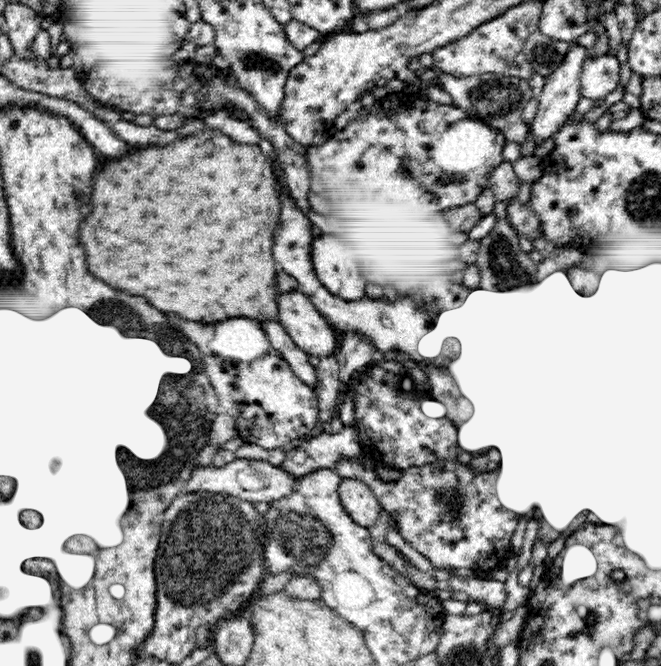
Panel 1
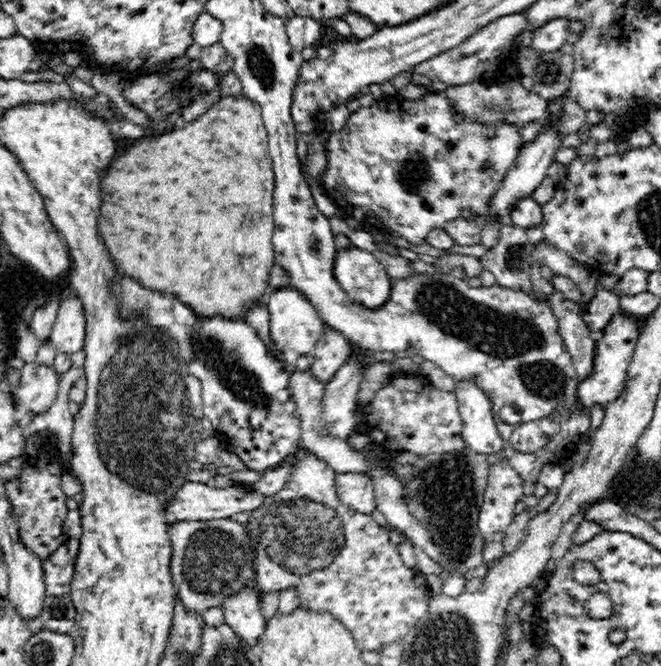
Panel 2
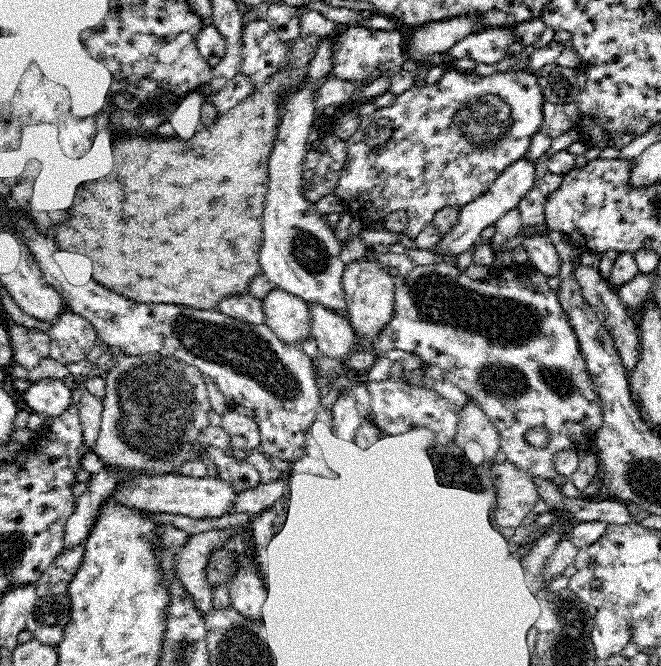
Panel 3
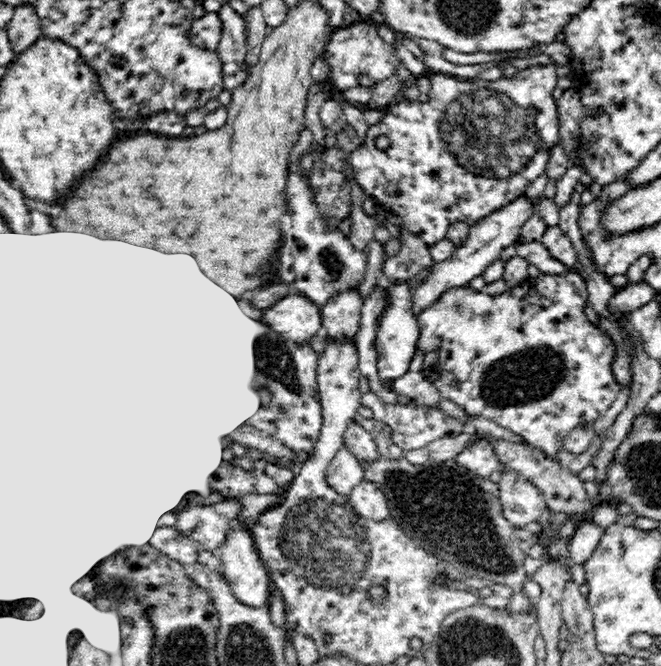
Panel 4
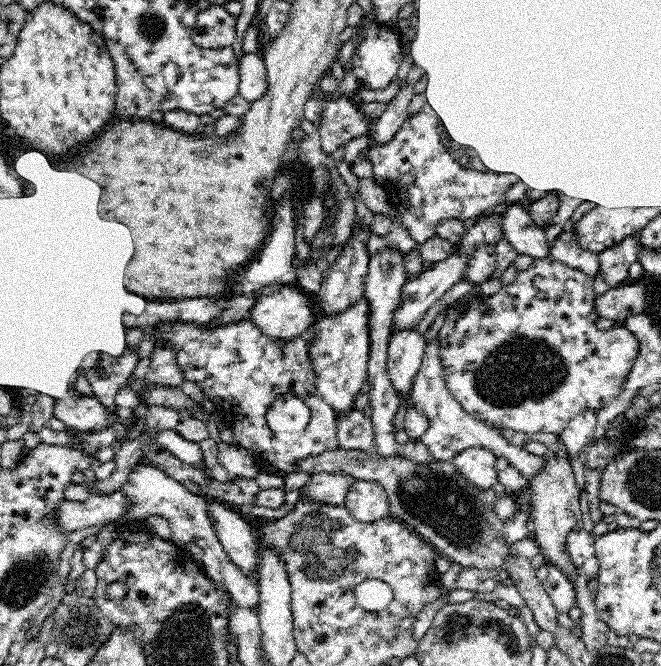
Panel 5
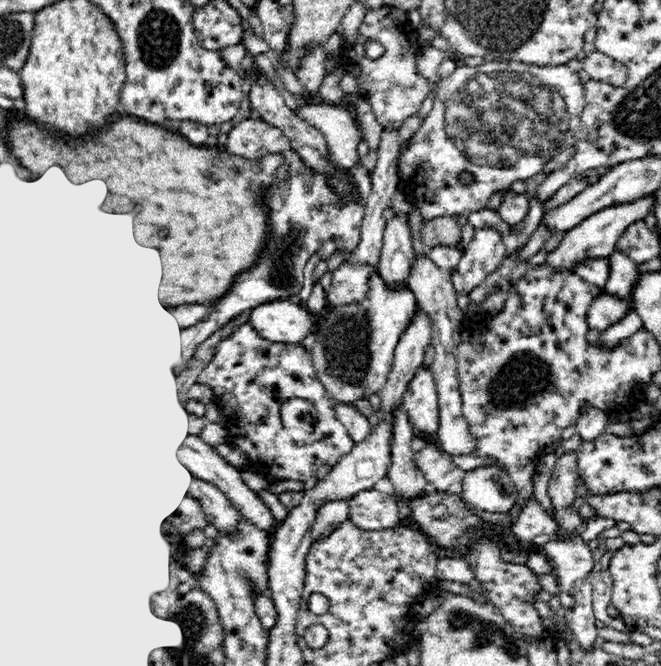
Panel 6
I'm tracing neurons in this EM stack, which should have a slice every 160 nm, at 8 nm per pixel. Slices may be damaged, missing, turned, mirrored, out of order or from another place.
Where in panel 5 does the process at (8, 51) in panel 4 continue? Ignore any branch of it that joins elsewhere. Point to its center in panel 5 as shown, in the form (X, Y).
(1, 26)

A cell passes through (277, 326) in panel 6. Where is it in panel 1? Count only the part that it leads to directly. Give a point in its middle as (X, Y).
(306, 325)

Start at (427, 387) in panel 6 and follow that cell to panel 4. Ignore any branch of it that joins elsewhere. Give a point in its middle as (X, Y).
(397, 338)

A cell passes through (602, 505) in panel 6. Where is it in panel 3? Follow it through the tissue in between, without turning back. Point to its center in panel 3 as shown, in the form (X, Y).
(642, 471)

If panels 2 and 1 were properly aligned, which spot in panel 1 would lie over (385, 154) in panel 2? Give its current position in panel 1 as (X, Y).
(392, 149)

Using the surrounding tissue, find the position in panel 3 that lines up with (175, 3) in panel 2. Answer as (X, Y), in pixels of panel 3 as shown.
(175, 15)

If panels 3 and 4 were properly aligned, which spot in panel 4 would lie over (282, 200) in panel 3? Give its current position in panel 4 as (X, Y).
(295, 204)

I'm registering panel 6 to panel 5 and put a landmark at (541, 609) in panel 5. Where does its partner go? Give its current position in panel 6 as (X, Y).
(544, 617)

